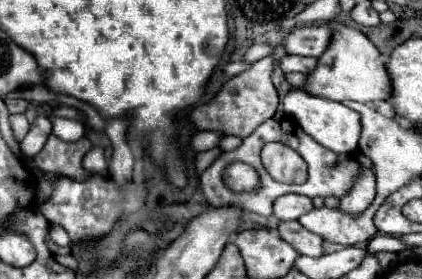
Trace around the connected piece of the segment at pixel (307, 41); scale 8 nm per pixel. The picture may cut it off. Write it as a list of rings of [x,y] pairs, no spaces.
[[[298,26],[280,40],[280,46],[288,54],[318,58],[330,42],[330,30],[326,26]]]

